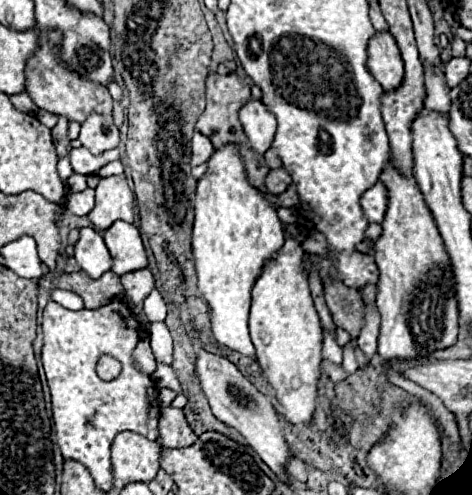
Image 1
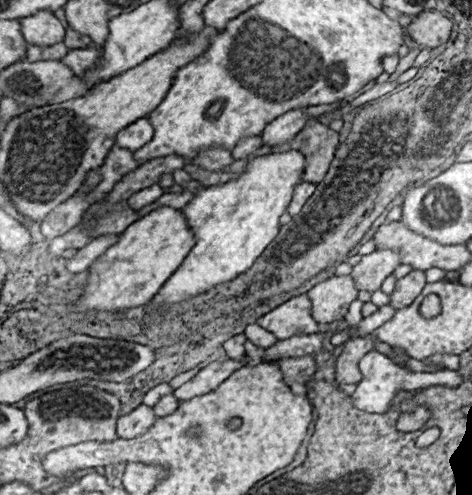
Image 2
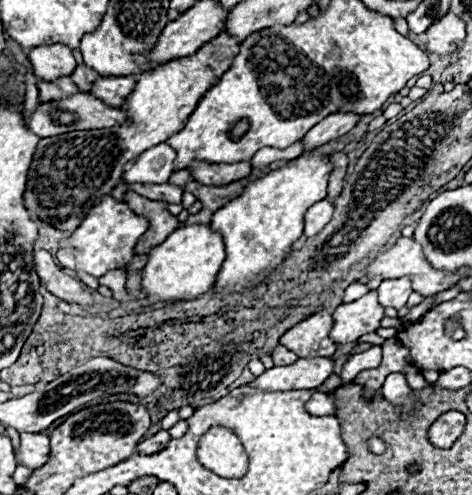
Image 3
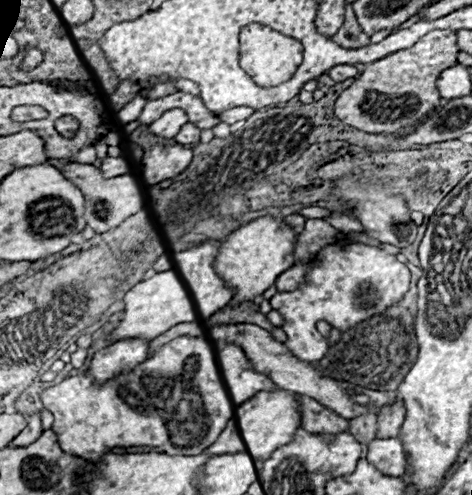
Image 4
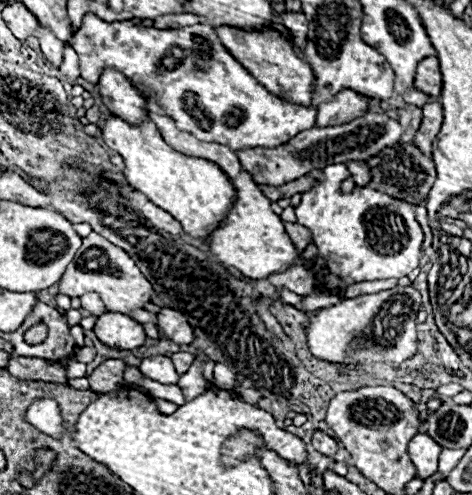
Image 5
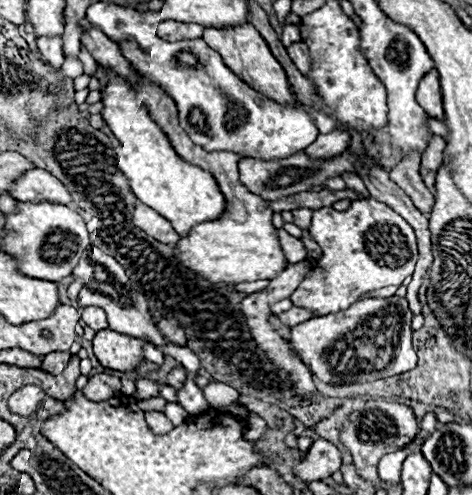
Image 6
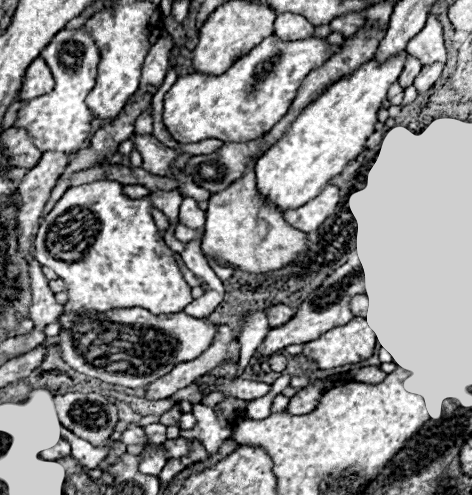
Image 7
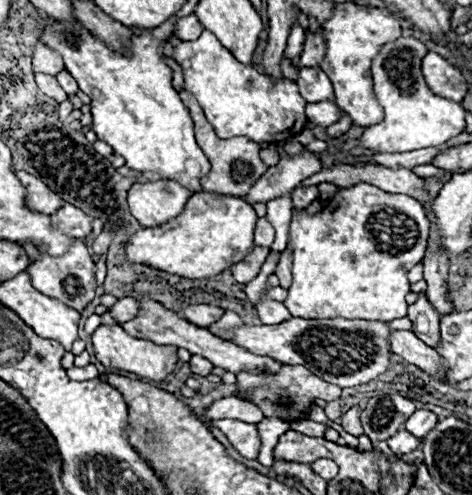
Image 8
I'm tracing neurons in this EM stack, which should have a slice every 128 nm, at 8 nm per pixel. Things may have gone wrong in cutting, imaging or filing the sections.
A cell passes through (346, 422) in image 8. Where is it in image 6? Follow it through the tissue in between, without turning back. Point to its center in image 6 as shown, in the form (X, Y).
(323, 459)

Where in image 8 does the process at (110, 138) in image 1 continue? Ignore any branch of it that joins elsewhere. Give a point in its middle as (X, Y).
(124, 310)

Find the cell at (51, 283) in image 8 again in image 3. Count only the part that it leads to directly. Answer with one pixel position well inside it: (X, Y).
(471, 228)

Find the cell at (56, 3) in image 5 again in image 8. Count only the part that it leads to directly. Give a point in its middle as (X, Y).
(44, 61)

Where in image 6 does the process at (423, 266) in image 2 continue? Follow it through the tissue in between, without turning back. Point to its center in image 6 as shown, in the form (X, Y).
(103, 283)

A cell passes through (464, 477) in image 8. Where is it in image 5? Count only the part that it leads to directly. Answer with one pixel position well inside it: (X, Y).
(451, 426)

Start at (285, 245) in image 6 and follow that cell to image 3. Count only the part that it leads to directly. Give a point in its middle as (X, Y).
(161, 225)

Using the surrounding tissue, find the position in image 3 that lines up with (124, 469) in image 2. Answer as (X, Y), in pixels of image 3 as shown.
(153, 492)

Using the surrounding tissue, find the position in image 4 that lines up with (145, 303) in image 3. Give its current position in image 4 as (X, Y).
(323, 213)

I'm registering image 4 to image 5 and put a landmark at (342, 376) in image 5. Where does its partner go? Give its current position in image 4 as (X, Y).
(352, 142)

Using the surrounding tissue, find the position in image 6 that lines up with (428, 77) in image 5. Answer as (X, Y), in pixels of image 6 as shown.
(428, 92)

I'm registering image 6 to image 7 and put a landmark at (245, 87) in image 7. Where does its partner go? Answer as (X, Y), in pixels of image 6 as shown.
(226, 97)

